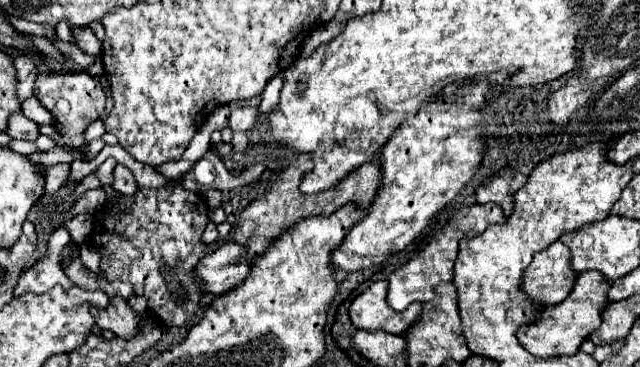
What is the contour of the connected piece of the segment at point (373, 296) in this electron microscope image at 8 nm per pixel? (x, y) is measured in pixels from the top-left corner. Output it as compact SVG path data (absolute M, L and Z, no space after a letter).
M375 282L359 294L351 308L351 322L361 330L385 330L391 334L405 334L421 318L421 302L413 302L407 310L397 312L387 304L389 282Z

